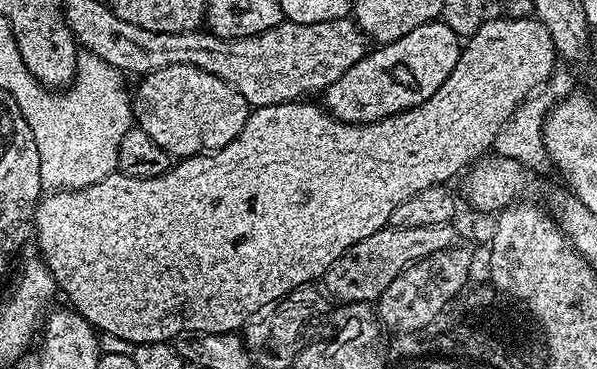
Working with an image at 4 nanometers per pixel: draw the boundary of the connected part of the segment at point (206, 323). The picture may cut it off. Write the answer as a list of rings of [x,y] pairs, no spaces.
[[[536,16],[500,17],[486,17],[480,28],[462,45],[459,60],[455,68],[451,68],[451,76],[443,80],[439,92],[435,92],[431,100],[410,110],[374,122],[341,122],[333,117],[324,105],[317,103],[316,106],[315,103],[309,102],[313,100],[258,106],[250,109],[239,136],[235,136],[231,144],[208,154],[197,154],[193,158],[174,161],[169,170],[159,176],[132,178],[114,172],[87,188],[46,193],[37,203],[31,222],[35,230],[37,226],[37,246],[41,249],[39,257],[49,269],[49,275],[53,277],[56,289],[60,293],[61,290],[65,293],[65,298],[69,301],[66,303],[78,314],[83,315],[94,330],[101,334],[119,336],[119,340],[127,340],[134,344],[168,342],[178,338],[180,334],[232,334],[240,331],[249,322],[252,314],[259,312],[259,308],[285,298],[291,291],[301,286],[316,283],[325,271],[331,268],[331,264],[335,264],[335,260],[339,260],[339,256],[343,256],[343,252],[351,248],[351,244],[359,244],[359,240],[367,240],[371,232],[379,232],[384,226],[388,226],[391,212],[395,212],[395,208],[399,208],[399,204],[403,204],[407,196],[415,196],[415,192],[423,192],[423,188],[452,183],[451,180],[457,173],[460,175],[462,171],[494,149],[499,132],[505,127],[510,116],[516,112],[517,105],[542,84],[548,82],[550,74],[555,69],[551,32],[543,28],[543,24]]]

